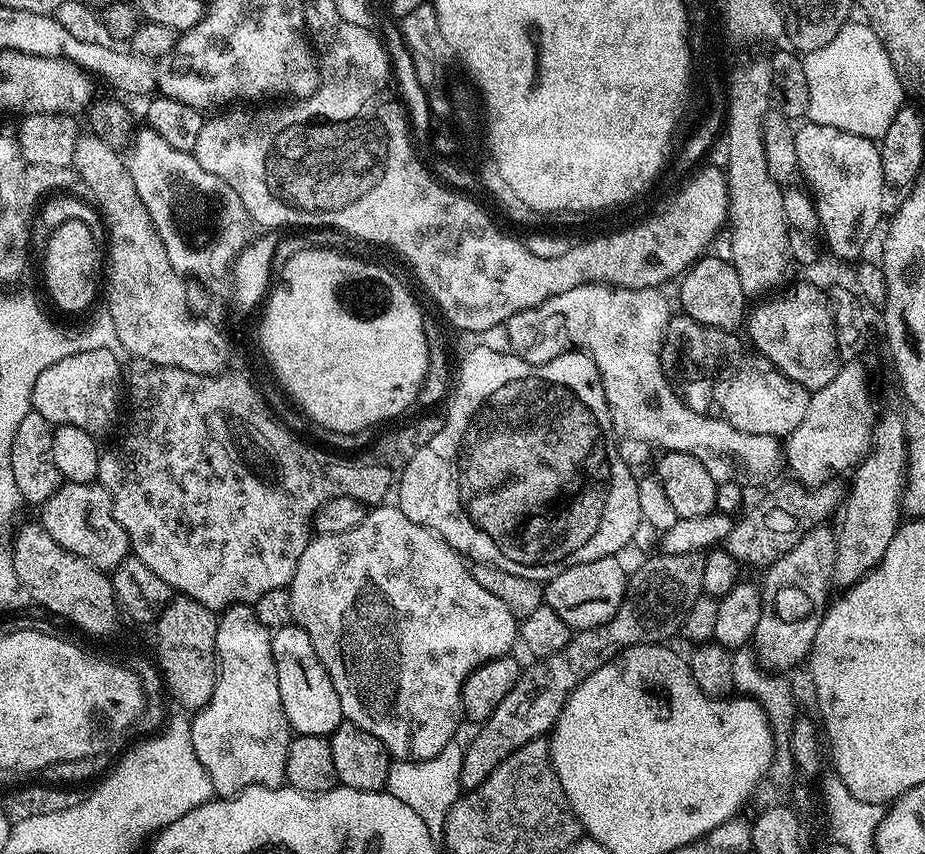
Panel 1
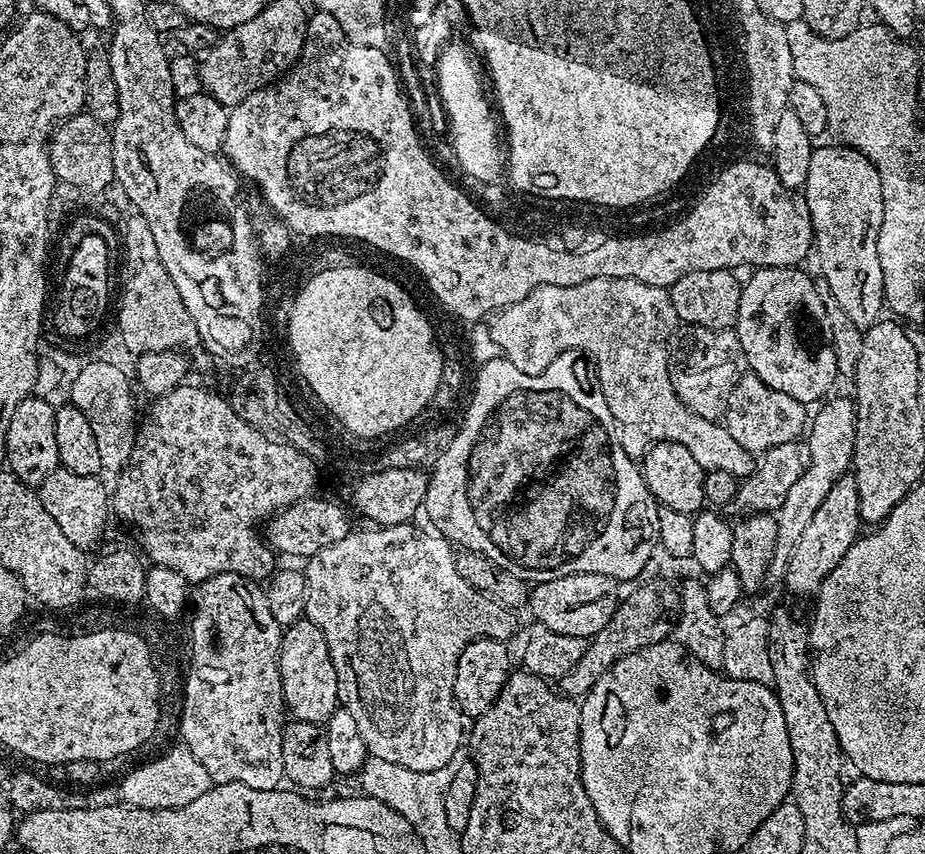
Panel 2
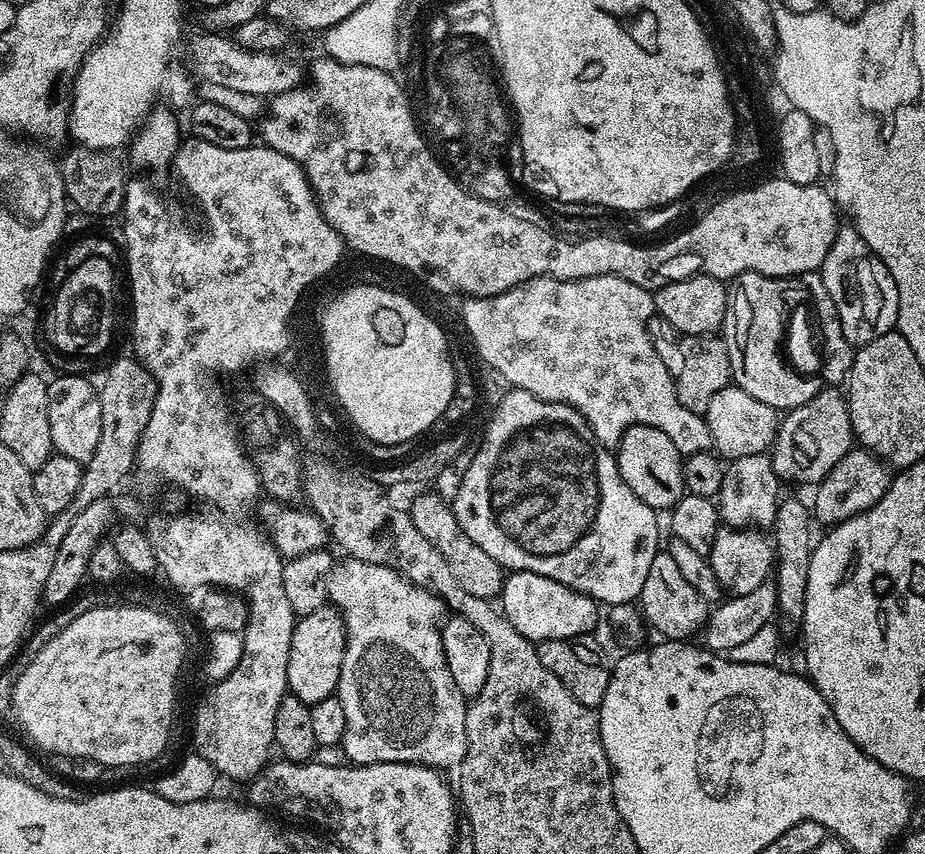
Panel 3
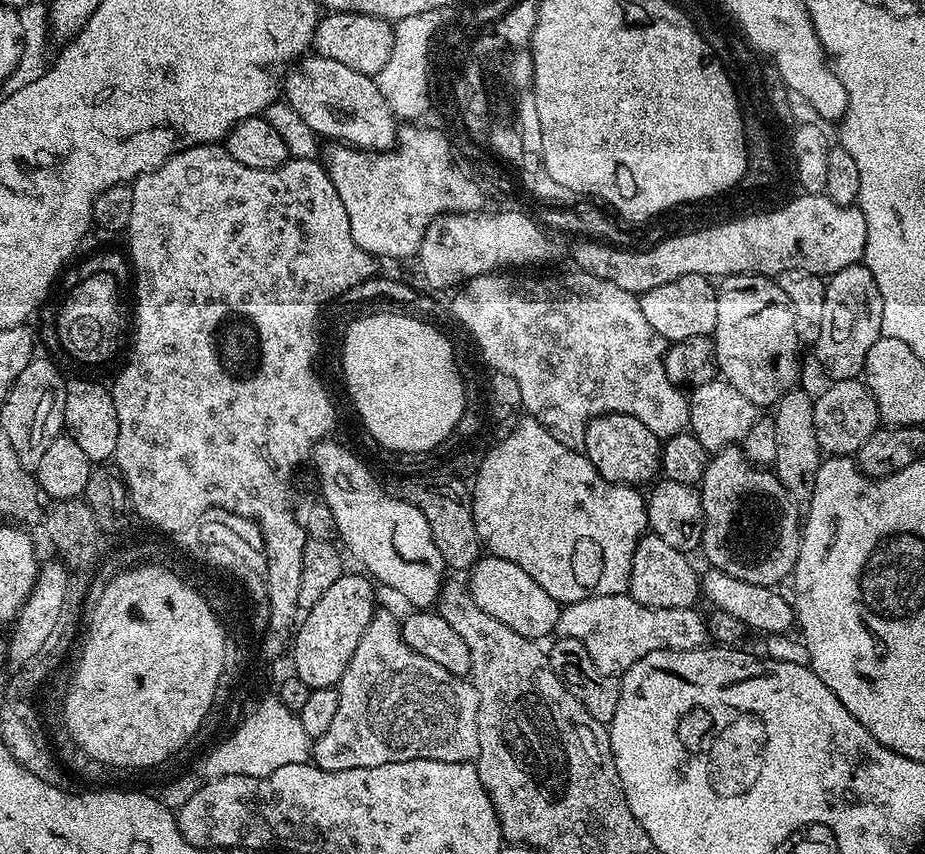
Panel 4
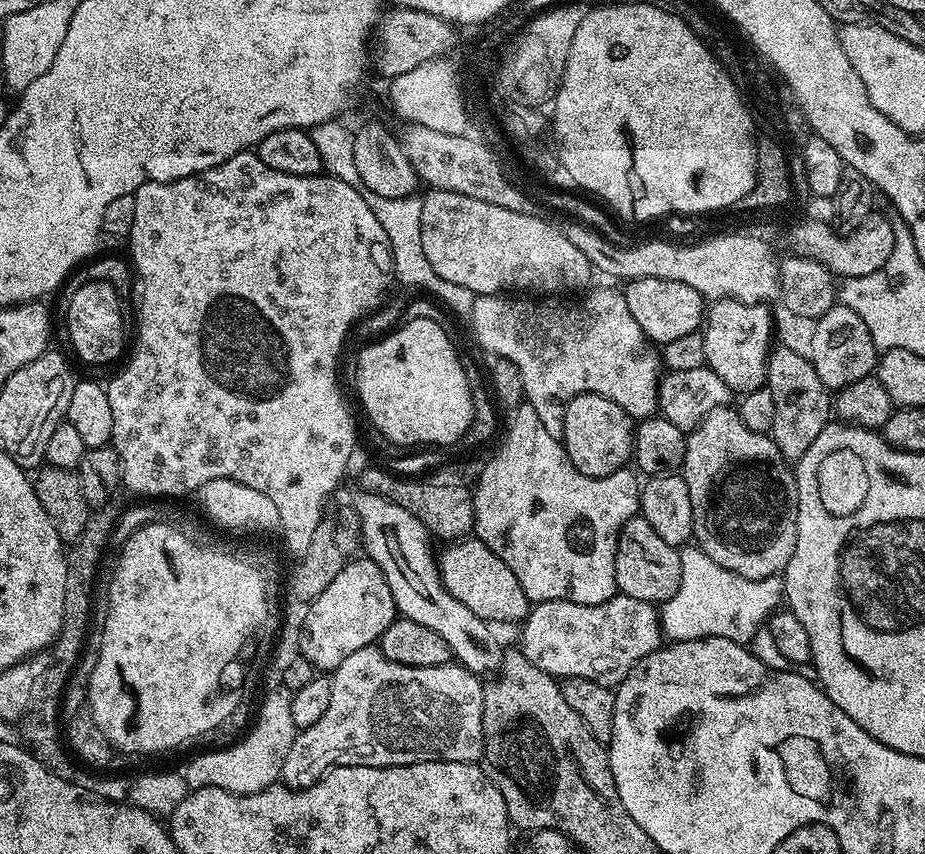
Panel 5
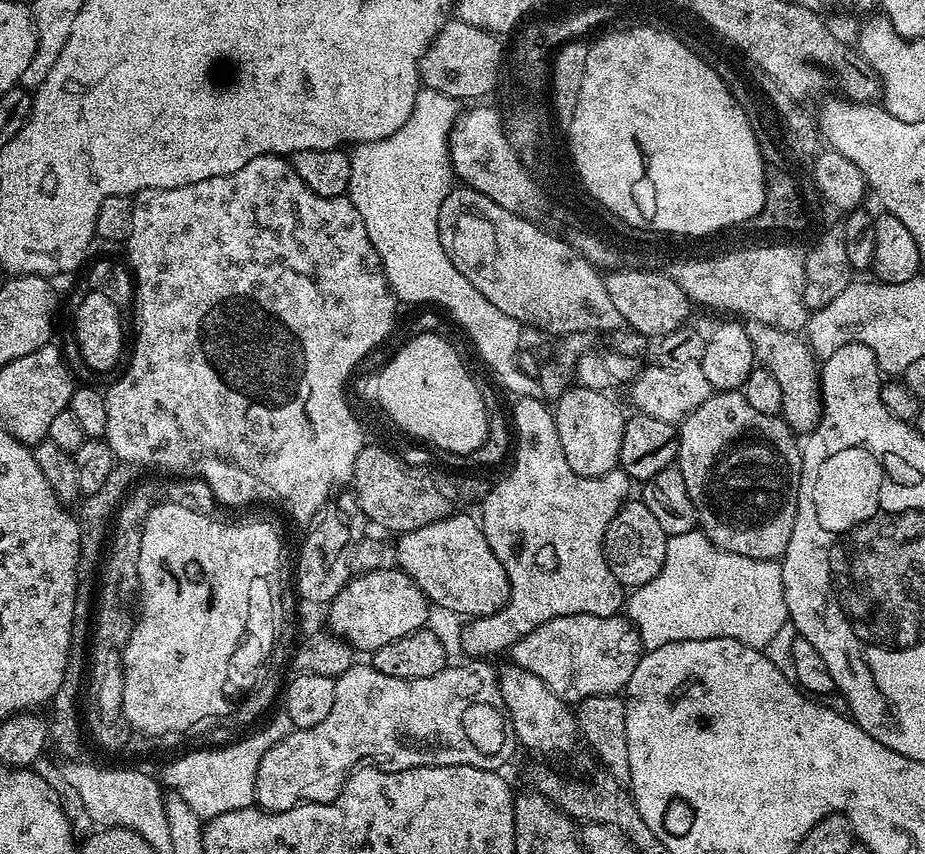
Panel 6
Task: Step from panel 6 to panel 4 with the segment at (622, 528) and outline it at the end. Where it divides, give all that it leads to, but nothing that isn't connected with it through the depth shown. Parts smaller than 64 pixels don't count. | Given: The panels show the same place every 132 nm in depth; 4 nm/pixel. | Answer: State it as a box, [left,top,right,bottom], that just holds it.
[627,534,702,608]

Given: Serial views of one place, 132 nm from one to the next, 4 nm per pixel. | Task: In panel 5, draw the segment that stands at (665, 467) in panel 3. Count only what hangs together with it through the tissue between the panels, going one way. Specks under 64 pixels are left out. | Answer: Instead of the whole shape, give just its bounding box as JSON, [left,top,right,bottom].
[562,392,635,476]

